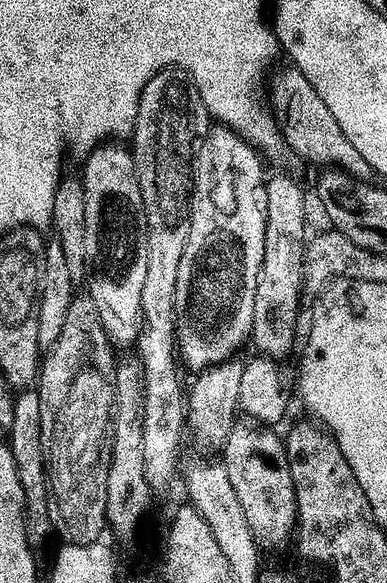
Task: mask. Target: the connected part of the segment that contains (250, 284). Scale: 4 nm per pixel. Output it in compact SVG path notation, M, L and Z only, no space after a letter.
M223 124L213 125L196 147L196 159L192 161L190 236L186 236L186 252L182 252L182 264L178 264L175 309L178 354L192 372L229 361L232 350L252 336L254 302L266 252L266 173L259 153L253 143Z

